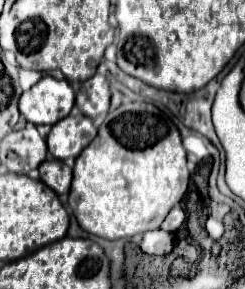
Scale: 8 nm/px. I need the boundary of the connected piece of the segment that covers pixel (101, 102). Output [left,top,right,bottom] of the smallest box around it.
[75,73,109,119]

